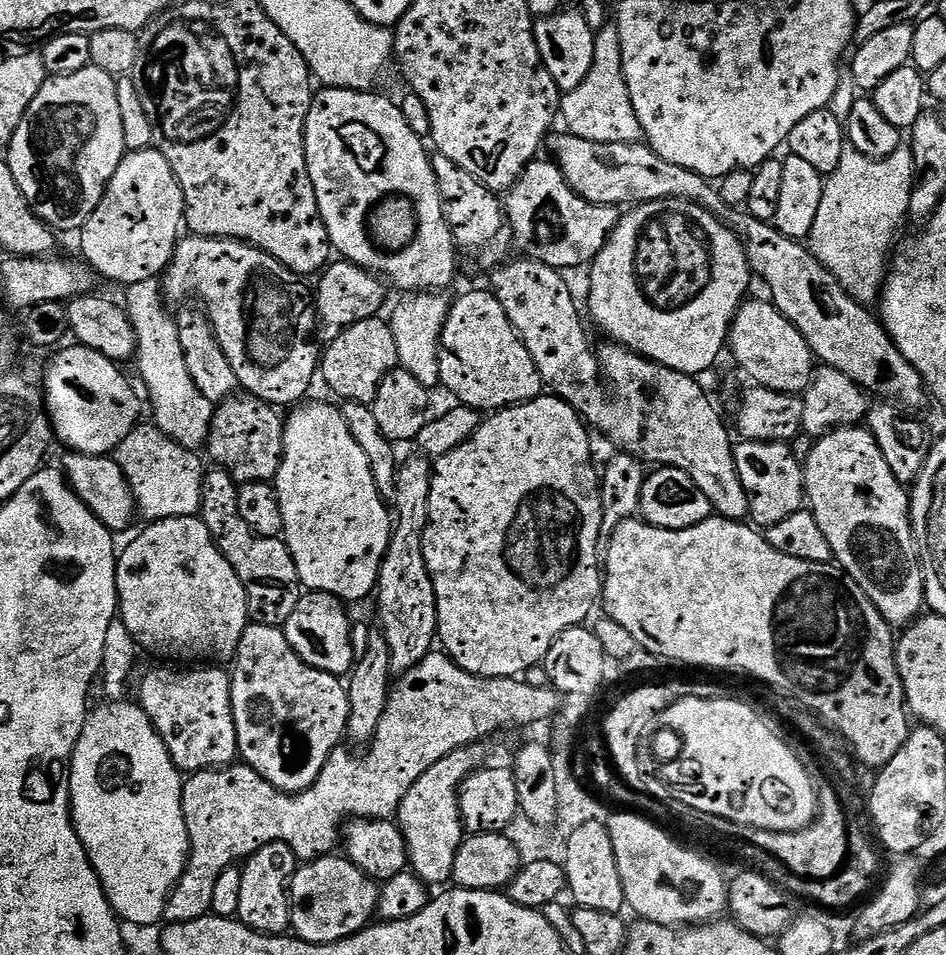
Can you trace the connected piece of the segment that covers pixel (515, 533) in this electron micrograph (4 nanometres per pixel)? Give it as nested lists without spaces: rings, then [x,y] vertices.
[[[541,394],[528,400],[525,404],[514,404],[511,408],[502,408],[491,413],[489,418],[481,419],[480,425],[466,442],[462,442],[454,450],[450,450],[448,454],[438,457],[434,460],[432,470],[432,485],[430,486],[430,514],[428,515],[428,525],[424,531],[424,557],[426,558],[426,566],[430,578],[434,582],[434,594],[436,595],[436,634],[438,644],[441,649],[454,661],[458,666],[462,666],[462,670],[466,670],[475,676],[485,676],[486,678],[502,678],[503,676],[511,676],[513,678],[523,677],[523,672],[528,672],[532,667],[543,665],[546,654],[550,650],[550,646],[554,646],[554,642],[568,628],[579,628],[585,623],[584,620],[592,612],[592,607],[597,607],[598,601],[602,596],[602,536],[600,540],[600,531],[604,528],[604,520],[606,521],[606,510],[602,506],[602,498],[600,497],[600,482],[602,479],[598,468],[592,465],[592,444],[588,441],[589,429],[586,427],[571,406],[565,400],[551,394]]]

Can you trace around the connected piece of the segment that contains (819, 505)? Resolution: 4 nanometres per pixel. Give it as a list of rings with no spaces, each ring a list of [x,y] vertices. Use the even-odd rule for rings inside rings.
[[[864,426],[834,428],[815,441],[803,466],[806,500],[830,542],[833,561],[862,586],[887,624],[911,624],[926,608],[922,548],[912,527],[909,493],[890,474],[876,439]]]

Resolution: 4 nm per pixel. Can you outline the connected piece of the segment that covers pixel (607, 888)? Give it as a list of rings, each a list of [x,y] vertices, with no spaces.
[[[603,819],[582,822],[574,834],[570,834],[566,846],[564,872],[568,875],[567,895],[572,895],[572,904],[578,908],[602,910],[617,914],[625,911],[622,878],[618,874],[618,862],[614,854],[614,842],[610,842],[610,830]]]

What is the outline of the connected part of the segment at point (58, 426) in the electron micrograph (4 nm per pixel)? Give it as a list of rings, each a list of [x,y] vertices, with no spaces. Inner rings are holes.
[[[71,346],[72,348],[65,347],[63,350],[65,352],[57,351],[56,357],[52,360],[52,365],[48,368],[48,373],[45,374],[44,380],[42,379],[42,391],[44,393],[44,403],[48,409],[48,419],[52,422],[52,431],[54,433],[55,439],[57,441],[61,440],[65,444],[65,449],[71,450],[73,452],[81,452],[87,456],[107,456],[109,454],[115,453],[116,448],[119,447],[120,443],[131,434],[132,429],[135,428],[140,419],[140,400],[136,397],[136,392],[132,389],[132,384],[127,380],[126,377],[120,373],[121,365],[106,358],[102,354],[98,354],[94,350],[83,346]]]

